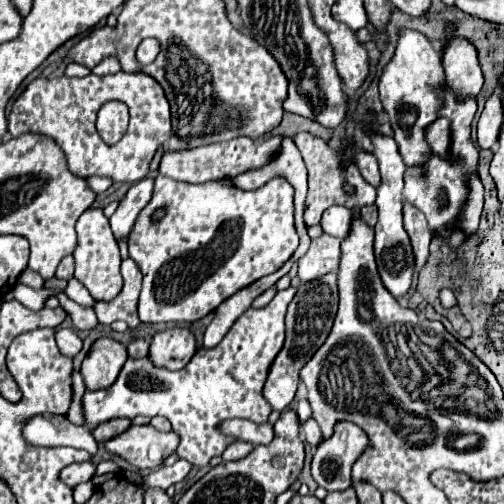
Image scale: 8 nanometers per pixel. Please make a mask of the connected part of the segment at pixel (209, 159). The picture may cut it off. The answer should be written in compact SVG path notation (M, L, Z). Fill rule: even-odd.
M236 138L230 142L220 142L220 144L210 144L210 146L200 146L200 148L190 148L190 150L176 150L170 152L166 150L160 160L160 174L166 174L174 180L182 180L188 184L202 184L208 180L222 180L222 178L234 178L240 172L246 172L250 168L258 168L260 164L266 164L274 152L278 152L278 138Z

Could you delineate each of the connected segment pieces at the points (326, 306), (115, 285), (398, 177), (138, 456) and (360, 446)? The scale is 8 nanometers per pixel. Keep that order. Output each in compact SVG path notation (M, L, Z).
M328 272L316 280L304 282L298 286L298 292L294 296L294 300L288 306L288 314L286 314L286 342L284 348L280 350L280 354L276 356L266 386L264 386L264 398L270 402L270 406L278 412L282 412L296 396L296 388L300 382L300 370L302 366L314 356L316 348L320 348L320 344L324 344L334 316L336 316L336 308L338 308L338 288L336 288L336 272Z
M90 208L78 218L76 232L78 232L78 244L74 248L74 258L76 258L74 277L88 289L94 300L108 302L108 300L116 298L122 288L120 250L112 236L108 218L104 216L102 210Z
M370 134L370 138L374 144L374 156L378 158L380 174L382 174L382 184L378 186L378 196L376 196L378 224L376 224L376 238L374 238L374 254L376 254L378 274L384 282L384 288L394 298L402 298L412 286L412 276L414 276L414 266L416 266L408 234L402 226L402 188L404 188L406 166L392 138L380 136L380 134Z
M152 424L130 426L126 432L106 442L110 454L122 456L138 470L154 470L162 466L164 458L176 452L180 438L176 432L160 432Z
M340 422L332 438L324 440L312 460L312 476L328 492L342 492L352 486L350 468L356 456L368 446L364 430L352 422Z

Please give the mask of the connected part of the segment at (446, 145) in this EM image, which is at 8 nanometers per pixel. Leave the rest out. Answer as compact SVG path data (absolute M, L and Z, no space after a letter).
M438 118L432 128L428 128L428 142L432 144L432 150L440 154L442 158L450 152L450 120Z

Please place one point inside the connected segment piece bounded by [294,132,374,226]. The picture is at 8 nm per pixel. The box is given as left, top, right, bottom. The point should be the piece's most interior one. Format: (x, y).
(325, 175)

